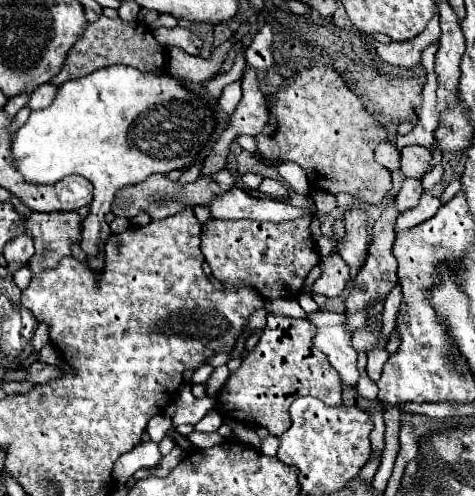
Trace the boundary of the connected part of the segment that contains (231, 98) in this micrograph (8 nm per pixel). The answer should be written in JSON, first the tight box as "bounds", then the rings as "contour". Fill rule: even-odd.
{"bounds":[219,79,241,115],"contour":[[[241,79],[235,81],[235,83],[231,83],[231,85],[227,85],[227,87],[223,89],[223,93],[221,93],[221,97],[219,97],[219,109],[221,109],[223,113],[231,115],[231,113],[235,111],[235,107],[237,107],[239,99],[241,99]]]}

